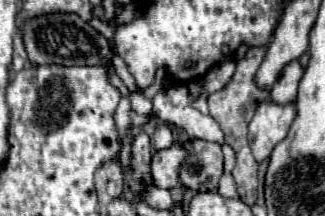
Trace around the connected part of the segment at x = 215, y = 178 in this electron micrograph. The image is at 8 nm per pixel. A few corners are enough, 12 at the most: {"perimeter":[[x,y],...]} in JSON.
{"perimeter":[[194,139],[180,181],[196,193],[216,191],[222,147]]}

